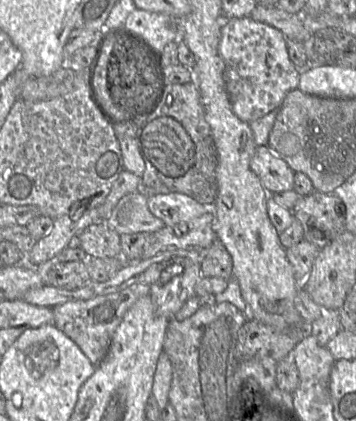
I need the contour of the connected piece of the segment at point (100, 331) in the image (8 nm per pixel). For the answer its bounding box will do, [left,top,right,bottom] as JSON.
[52,284,150,366]

